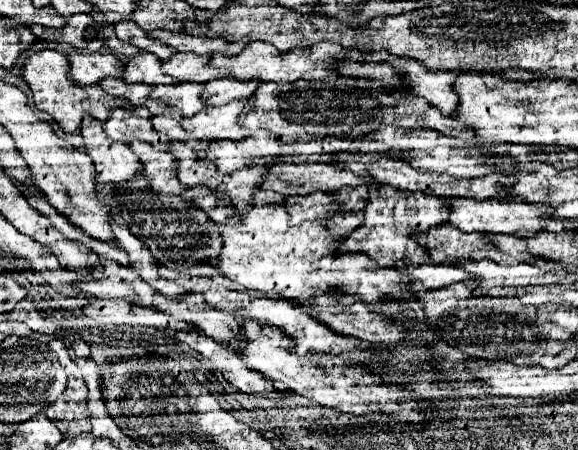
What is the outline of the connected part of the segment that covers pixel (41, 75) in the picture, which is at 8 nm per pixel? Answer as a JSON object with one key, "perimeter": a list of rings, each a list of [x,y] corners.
{"perimeter":[[[41,50],[33,54],[27,64],[23,66],[23,80],[29,84],[33,92],[33,100],[39,110],[53,116],[53,120],[61,126],[65,134],[73,134],[79,130],[83,116],[91,115],[94,118],[105,122],[109,118],[109,111],[112,107],[132,107],[126,100],[116,100],[97,85],[79,86],[69,72],[69,58],[55,50]]]}

